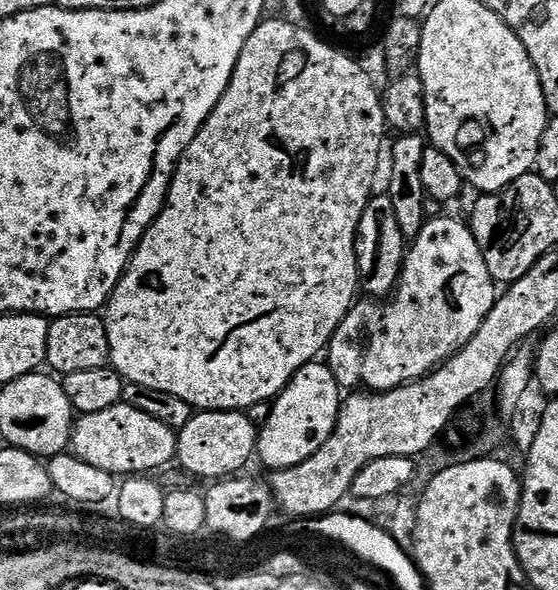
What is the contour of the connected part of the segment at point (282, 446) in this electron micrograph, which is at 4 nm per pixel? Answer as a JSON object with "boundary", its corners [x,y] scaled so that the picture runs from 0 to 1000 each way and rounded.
{"boundary":[[[566,610],[547,617],[525,637],[518,653],[487,680],[482,712],[461,729],[461,776],[478,788],[480,798],[525,793],[561,766],[568,766],[590,746],[608,710],[611,658],[586,622],[584,612]]]}

